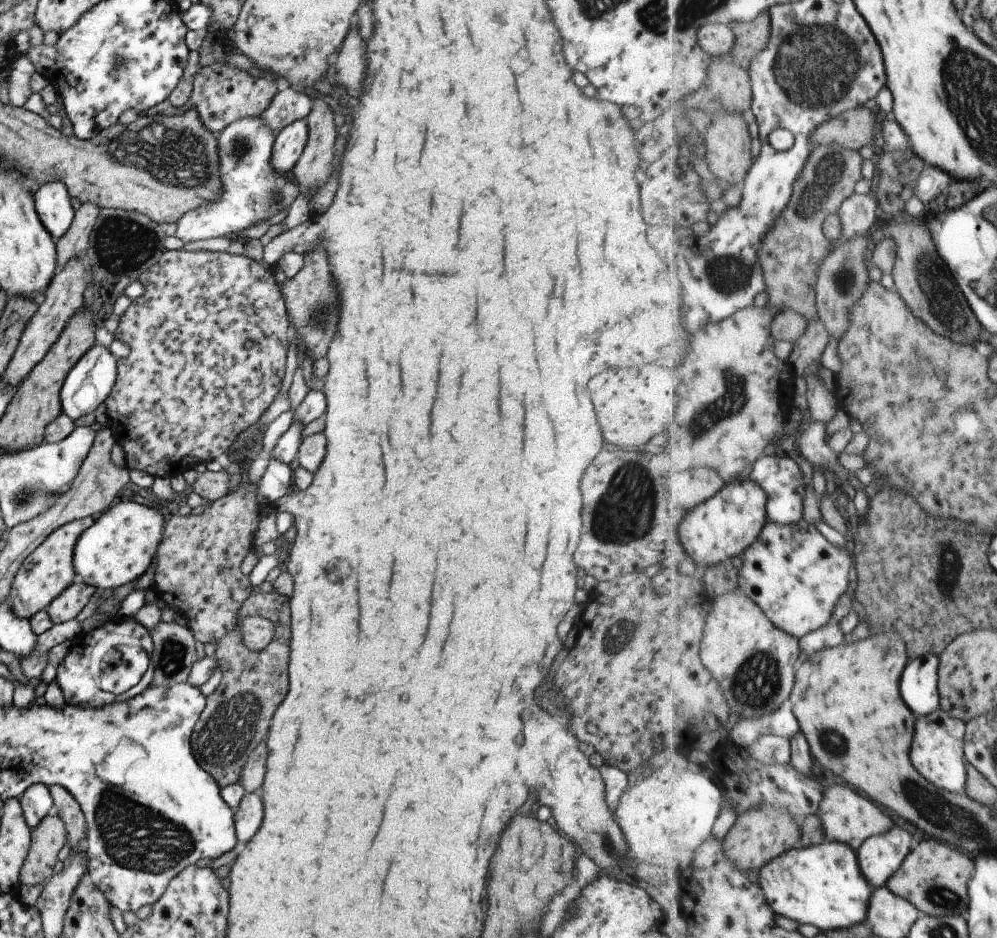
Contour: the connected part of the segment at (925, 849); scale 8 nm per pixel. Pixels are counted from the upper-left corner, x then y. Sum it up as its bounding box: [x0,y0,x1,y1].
[887,839,976,916]

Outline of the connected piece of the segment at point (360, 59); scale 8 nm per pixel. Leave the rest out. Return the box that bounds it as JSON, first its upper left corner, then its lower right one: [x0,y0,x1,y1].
[325,28,366,96]

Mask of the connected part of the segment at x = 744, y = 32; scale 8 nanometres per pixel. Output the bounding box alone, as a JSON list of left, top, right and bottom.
[730,12,773,65]

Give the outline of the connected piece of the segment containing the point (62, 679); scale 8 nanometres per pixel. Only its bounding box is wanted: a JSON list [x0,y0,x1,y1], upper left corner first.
[56,635,154,708]

